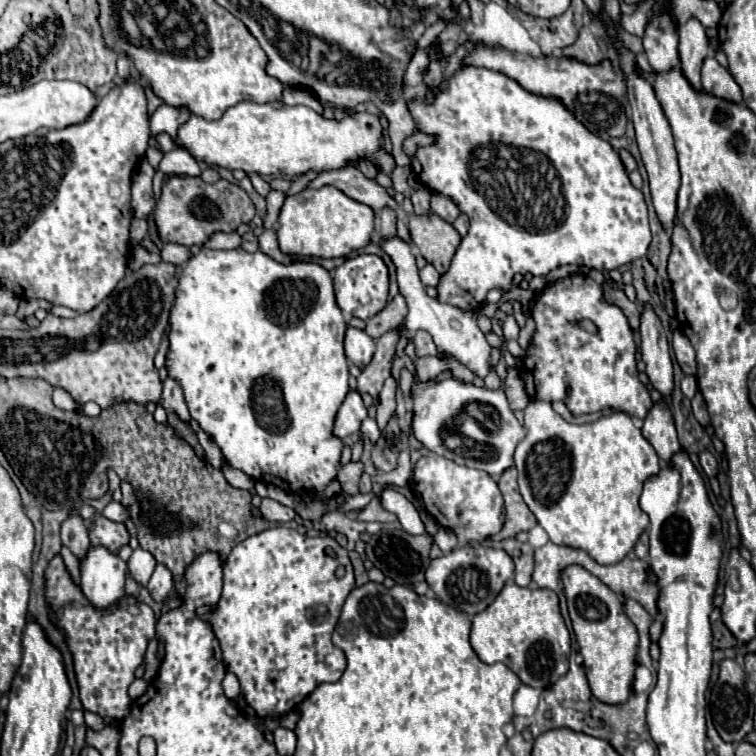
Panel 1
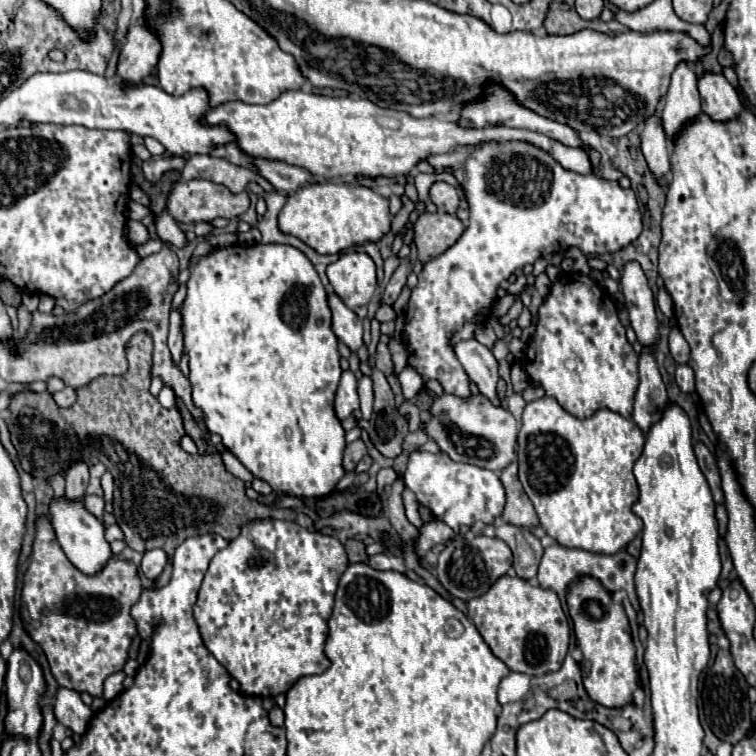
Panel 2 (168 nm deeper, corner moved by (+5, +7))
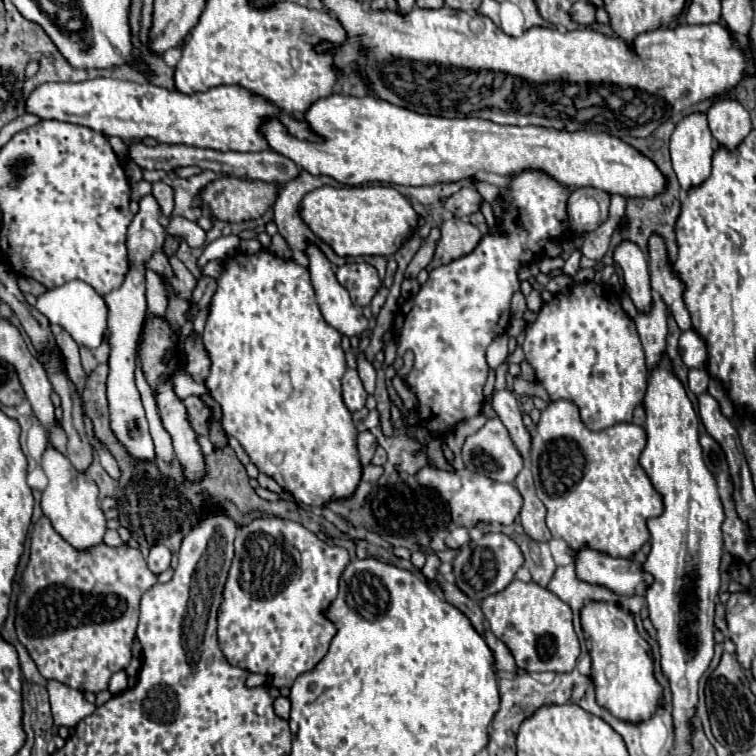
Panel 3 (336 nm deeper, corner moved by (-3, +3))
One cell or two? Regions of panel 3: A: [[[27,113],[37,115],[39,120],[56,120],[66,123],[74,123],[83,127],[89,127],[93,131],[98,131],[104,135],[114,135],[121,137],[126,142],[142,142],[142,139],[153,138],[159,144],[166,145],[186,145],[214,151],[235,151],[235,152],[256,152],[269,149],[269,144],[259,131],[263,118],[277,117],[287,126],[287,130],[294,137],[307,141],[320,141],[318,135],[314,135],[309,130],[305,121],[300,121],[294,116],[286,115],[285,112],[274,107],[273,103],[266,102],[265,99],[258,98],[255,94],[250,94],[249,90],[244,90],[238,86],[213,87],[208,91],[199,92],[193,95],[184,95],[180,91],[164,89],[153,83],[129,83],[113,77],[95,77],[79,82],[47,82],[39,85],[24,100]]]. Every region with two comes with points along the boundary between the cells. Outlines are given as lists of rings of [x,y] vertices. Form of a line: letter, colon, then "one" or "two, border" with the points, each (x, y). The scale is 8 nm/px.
A: one

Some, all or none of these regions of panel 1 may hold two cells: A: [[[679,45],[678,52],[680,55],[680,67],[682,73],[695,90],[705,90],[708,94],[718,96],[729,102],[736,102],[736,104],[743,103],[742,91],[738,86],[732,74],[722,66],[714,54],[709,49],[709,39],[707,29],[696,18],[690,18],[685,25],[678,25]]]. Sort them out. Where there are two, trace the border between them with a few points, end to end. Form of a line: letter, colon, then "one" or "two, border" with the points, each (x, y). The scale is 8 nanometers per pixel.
A: two, border (710, 52), (703, 59), (700, 69), (702, 88)

